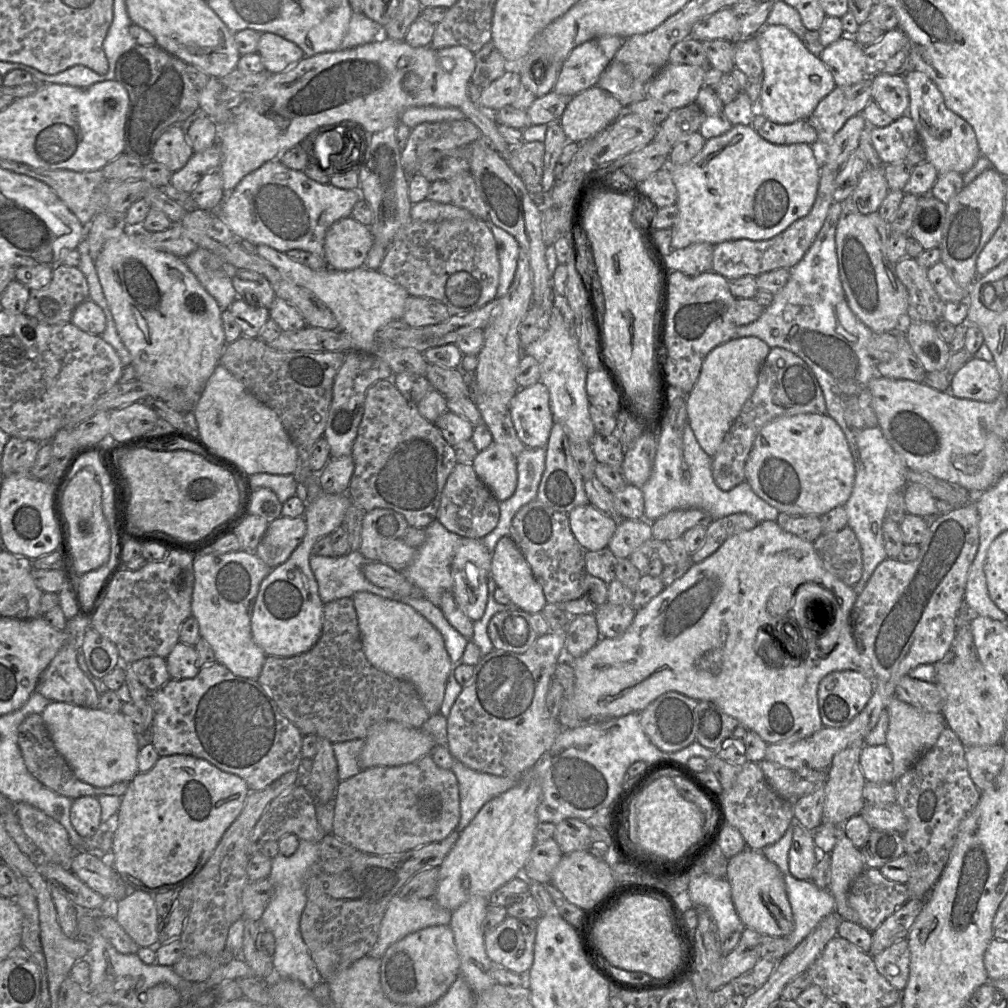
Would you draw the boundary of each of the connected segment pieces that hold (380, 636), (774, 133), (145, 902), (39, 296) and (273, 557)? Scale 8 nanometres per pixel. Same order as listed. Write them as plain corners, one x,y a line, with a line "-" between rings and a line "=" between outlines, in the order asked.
369,592
352,596
363,651
375,668
414,685
430,715
440,711
452,663
440,632
411,606
=
756,110
751,126
761,137
771,143
807,143
818,149
818,135
808,119
800,119
789,124
778,124
=
130,890
117,904
116,921
139,947
159,944
159,922
154,896
143,890
=
57,264
51,281
37,290
30,290
24,313
47,325
71,322
74,310
89,299
89,287
78,267
=
280,516
268,528
254,553
270,569
285,563
303,540
306,533
304,517

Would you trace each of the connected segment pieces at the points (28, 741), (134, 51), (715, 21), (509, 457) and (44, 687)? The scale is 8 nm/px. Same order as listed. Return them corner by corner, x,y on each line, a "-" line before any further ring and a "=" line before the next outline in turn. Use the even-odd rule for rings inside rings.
30,714
19,725
18,747
29,773
41,784
57,794
75,800
82,796
99,797
109,795
122,797
127,791
129,782
119,782
106,788
96,788
77,779
68,763
55,748
41,714
=
136,45
117,61
115,80
127,90
129,110
125,122
125,150
143,165
153,161
157,139
170,126
186,126
200,112
199,89
187,73
187,64
157,45
=
723,8
698,21
692,28
691,36
699,41
723,39
738,40
740,18
731,8
=
493,443
475,457
473,468
478,478
499,501
509,499
517,488
517,458
501,444
=
72,637
41,674
35,691
51,702
66,702
85,708
99,708
96,687
77,662
80,637

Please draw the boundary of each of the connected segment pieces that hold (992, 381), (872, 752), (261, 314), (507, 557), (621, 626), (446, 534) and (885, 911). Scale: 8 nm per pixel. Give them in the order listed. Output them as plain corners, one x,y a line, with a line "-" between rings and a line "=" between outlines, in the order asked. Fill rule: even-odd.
976,357
950,376
949,391
958,398
993,402
1000,396
1001,388
995,364
=
864,745
859,764
866,781
894,783
893,758
890,749
884,745
=
238,297
229,307
229,311
242,330
242,336
249,338
257,338
268,319
270,319
269,309
258,306
254,300
255,305
251,305
242,297
=
510,536
502,537
492,553
491,576
521,611
533,615
547,604
541,585
=
606,602
595,613
600,635
610,639
622,636
633,622
635,614
632,606
=
436,519
425,528
425,541
417,548
417,554
411,565
405,570
400,571
420,590
423,597
435,606
439,607
444,592
451,591
453,593
451,565
455,552
463,540
463,537
448,531
=
866,868
848,891
848,901
859,916
859,924
871,933
908,900
905,884
887,879
877,868

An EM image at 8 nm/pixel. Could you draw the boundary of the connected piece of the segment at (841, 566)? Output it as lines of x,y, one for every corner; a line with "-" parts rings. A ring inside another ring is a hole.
847,525
835,533
822,533
813,544
823,567
854,587
863,573
862,549
854,531

